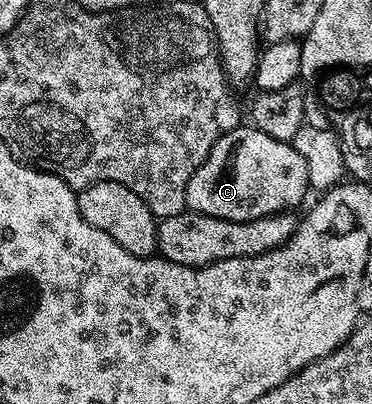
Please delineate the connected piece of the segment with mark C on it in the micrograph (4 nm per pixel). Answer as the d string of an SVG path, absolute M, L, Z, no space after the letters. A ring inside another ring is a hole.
M254 126L228 131L210 149L186 185L186 208L226 221L254 221L258 217L291 212L310 191L308 162L292 143L266 137Z

